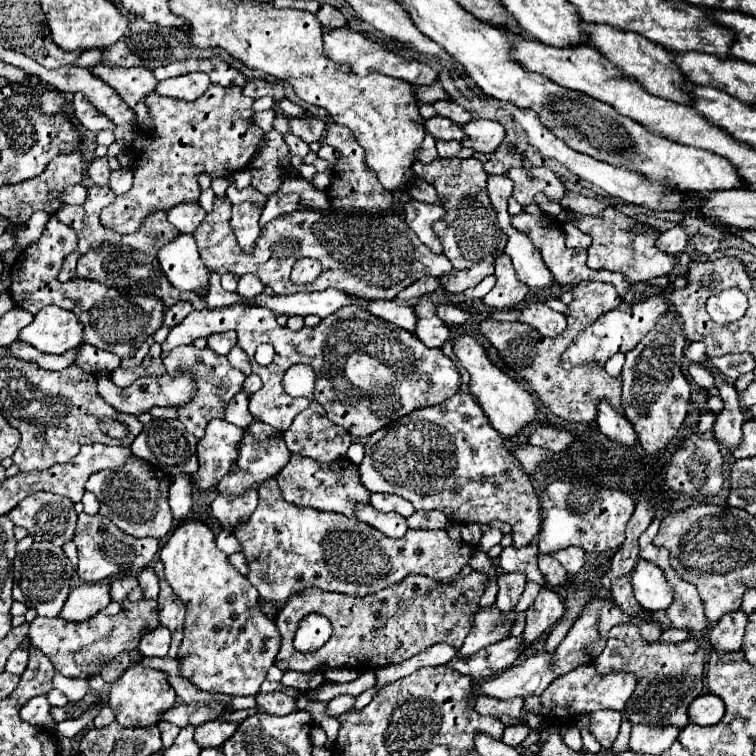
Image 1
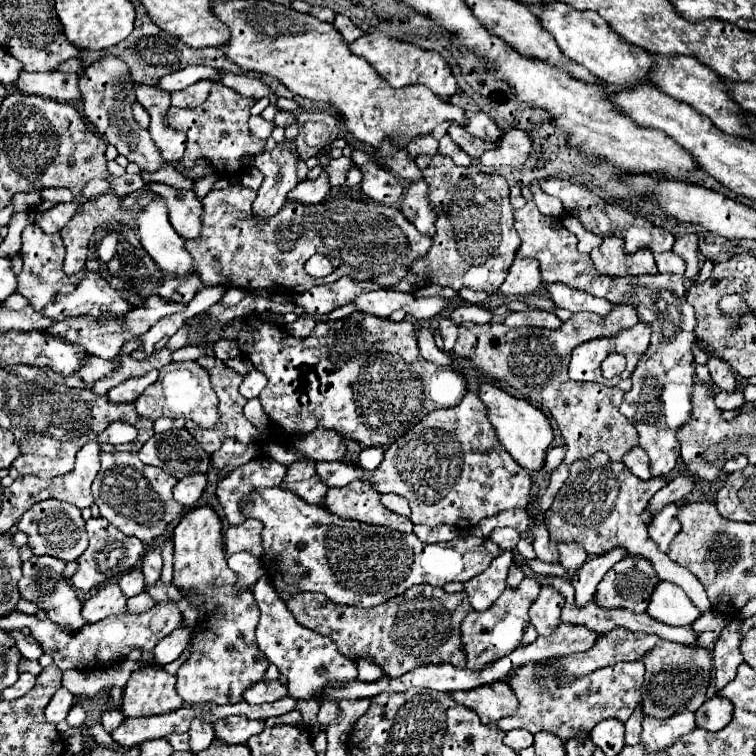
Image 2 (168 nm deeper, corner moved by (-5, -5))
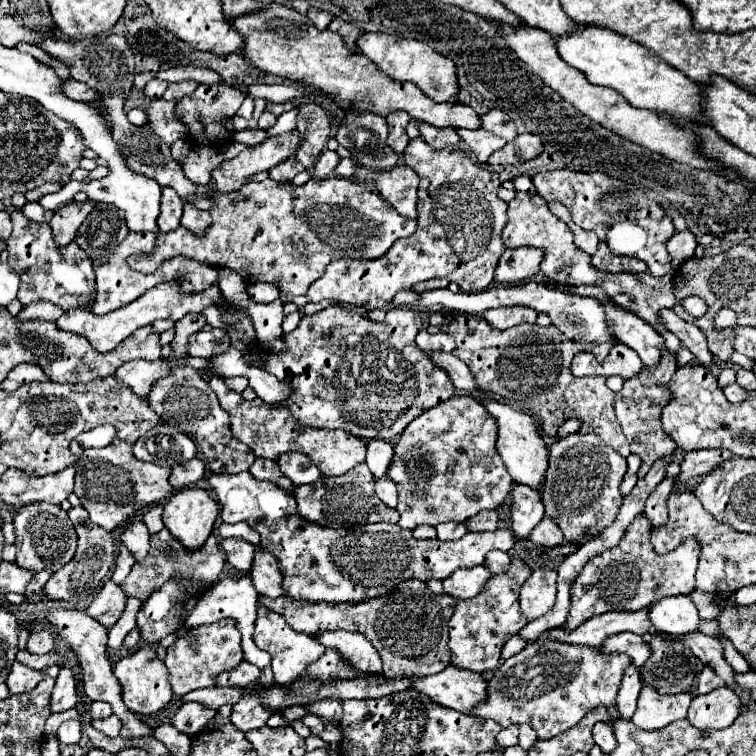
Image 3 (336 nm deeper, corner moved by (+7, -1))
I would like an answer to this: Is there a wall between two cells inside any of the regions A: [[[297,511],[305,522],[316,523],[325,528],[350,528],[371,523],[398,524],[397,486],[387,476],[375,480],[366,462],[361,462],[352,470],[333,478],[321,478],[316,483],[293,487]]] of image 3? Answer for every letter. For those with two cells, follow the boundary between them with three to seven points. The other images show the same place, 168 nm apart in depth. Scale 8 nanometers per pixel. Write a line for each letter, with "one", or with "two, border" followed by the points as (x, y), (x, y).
A: two, border (375, 480), (375, 494), (390, 507), (396, 508)

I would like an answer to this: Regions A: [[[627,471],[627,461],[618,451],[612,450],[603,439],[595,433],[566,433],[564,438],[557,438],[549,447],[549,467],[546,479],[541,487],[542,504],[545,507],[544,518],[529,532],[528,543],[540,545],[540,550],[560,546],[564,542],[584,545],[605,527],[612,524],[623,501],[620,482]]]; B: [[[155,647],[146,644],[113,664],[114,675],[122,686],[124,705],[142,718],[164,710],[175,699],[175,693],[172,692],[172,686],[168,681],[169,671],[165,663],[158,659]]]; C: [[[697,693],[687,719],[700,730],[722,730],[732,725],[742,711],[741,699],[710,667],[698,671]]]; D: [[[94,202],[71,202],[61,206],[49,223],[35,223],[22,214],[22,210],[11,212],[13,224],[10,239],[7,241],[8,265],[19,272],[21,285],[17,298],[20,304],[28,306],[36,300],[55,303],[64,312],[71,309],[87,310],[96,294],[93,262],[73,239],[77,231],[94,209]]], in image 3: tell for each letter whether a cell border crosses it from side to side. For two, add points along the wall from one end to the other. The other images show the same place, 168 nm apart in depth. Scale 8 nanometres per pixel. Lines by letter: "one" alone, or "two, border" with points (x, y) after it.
A: two, border (545, 514), (556, 523), (565, 541)
B: one
C: two, border (725, 686), (715, 688), (706, 694), (698, 694)
D: two, border (49, 223), (52, 236), (60, 245), (72, 241)

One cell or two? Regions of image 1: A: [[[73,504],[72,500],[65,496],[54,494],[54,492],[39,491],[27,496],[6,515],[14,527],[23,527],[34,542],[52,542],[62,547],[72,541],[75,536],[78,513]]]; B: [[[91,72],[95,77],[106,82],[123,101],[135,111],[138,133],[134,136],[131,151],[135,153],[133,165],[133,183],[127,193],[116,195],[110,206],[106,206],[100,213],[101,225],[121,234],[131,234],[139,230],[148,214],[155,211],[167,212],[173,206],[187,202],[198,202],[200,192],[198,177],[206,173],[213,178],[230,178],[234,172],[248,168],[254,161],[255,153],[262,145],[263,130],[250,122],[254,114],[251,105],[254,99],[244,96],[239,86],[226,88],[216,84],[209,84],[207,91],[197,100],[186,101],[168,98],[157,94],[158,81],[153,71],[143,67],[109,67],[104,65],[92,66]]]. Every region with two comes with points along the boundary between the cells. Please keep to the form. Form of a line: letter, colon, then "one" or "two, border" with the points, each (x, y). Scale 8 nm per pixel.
A: one
B: two, border (155, 91), (144, 99), (153, 129), (150, 132), (139, 130)

